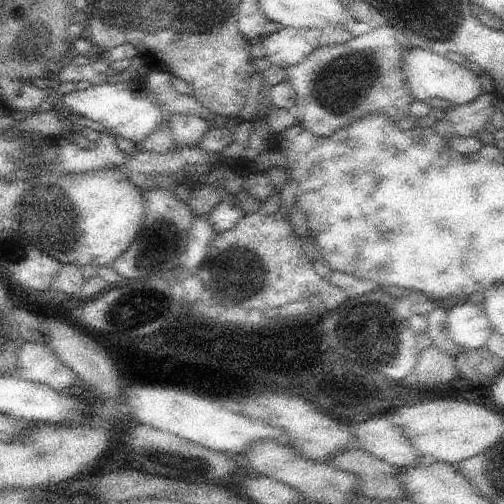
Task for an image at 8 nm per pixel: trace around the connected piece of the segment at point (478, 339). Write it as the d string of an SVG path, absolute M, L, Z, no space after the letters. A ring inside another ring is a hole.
M455 304L447 310L445 320L447 336L459 346L467 350L479 350L489 340L493 326L483 312L483 304Z

